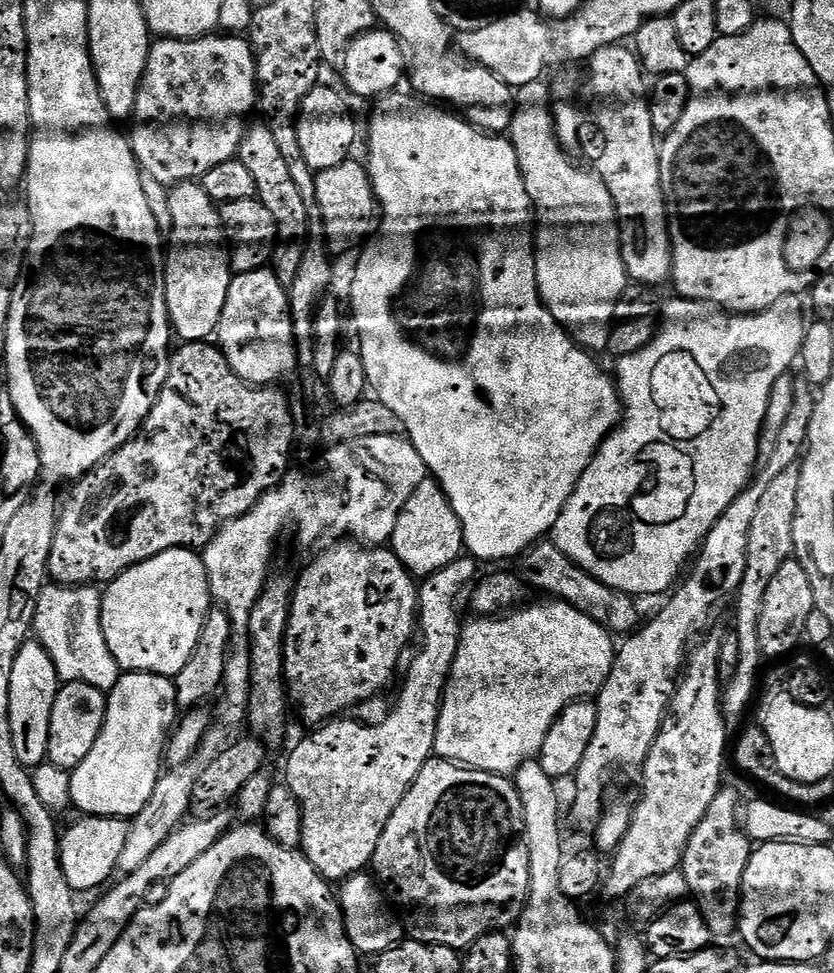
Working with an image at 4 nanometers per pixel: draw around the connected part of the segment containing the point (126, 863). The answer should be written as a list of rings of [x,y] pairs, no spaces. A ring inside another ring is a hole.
[[[213,727],[204,736],[200,751],[194,757],[195,762],[173,767],[168,770],[172,772],[165,771],[161,775],[160,781],[154,786],[154,794],[150,794],[150,802],[142,806],[137,816],[131,817],[126,834],[126,846],[122,846],[122,858],[118,858],[118,869],[121,873],[127,874],[138,870],[138,866],[142,866],[142,862],[146,862],[146,858],[150,858],[150,854],[154,854],[154,850],[158,850],[158,846],[162,846],[162,842],[166,842],[166,838],[170,838],[170,834],[185,823],[192,803],[194,782],[200,776],[201,766],[214,762],[214,758],[218,758],[220,751],[228,747],[229,743],[230,735],[228,736],[227,730]]]

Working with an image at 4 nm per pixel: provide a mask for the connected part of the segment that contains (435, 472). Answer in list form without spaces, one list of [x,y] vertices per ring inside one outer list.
[[[386,92],[379,97],[372,112],[372,125],[368,128],[366,167],[372,179],[372,189],[376,191],[380,219],[378,231],[363,245],[364,253],[352,276],[352,316],[356,319],[356,332],[360,335],[358,351],[362,362],[366,362],[366,378],[375,399],[388,406],[401,420],[407,438],[422,456],[422,462],[443,490],[450,506],[454,506],[454,514],[458,514],[464,527],[465,549],[480,562],[515,561],[532,545],[541,543],[555,528],[581,474],[622,419],[620,393],[616,390],[613,377],[609,373],[607,376],[596,365],[597,357],[572,339],[540,298],[536,281],[537,249],[532,229],[534,211],[511,139],[485,132],[447,107],[405,92]]]

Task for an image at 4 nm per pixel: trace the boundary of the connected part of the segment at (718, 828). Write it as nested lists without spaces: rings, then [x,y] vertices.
[[[721,787],[706,818],[702,818],[690,836],[679,866],[679,871],[686,878],[691,903],[700,911],[700,917],[706,922],[713,938],[735,937],[740,926],[740,891],[754,844],[742,827],[741,813],[736,813],[739,804],[740,796],[734,789]]]

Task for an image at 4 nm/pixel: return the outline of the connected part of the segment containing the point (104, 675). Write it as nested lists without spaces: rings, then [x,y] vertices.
[[[49,583],[38,598],[34,636],[50,654],[57,677],[63,683],[86,682],[107,694],[120,680],[122,669],[102,634],[101,599],[101,593],[92,586],[66,588],[63,584]]]

